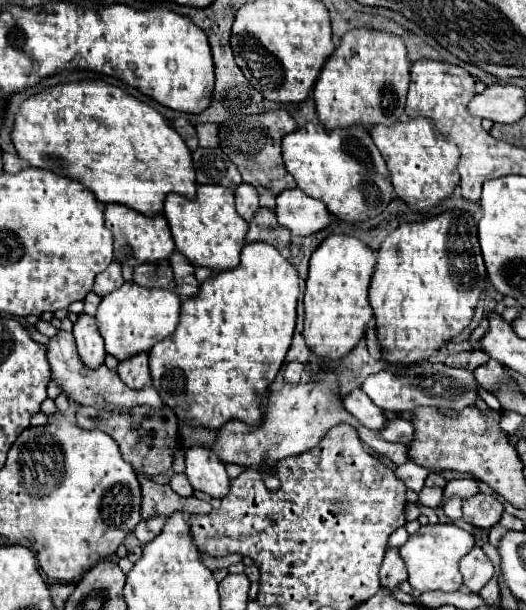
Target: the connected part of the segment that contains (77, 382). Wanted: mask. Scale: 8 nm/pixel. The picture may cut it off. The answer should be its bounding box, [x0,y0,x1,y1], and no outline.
[46,330,164,410]

